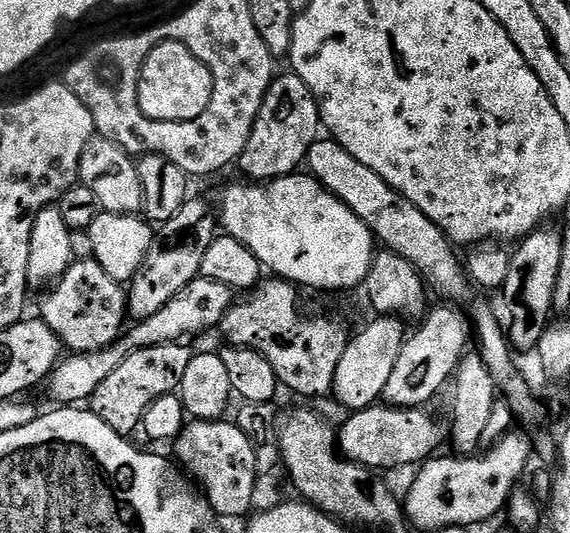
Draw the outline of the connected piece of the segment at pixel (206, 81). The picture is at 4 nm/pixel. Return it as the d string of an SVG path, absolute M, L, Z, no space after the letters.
M163 41L149 55L143 77L135 77L131 85L133 101L137 97L139 105L149 115L161 119L201 117L201 113L205 115L215 103L211 71L213 67L205 59L201 59L189 45L183 45L179 41Z

